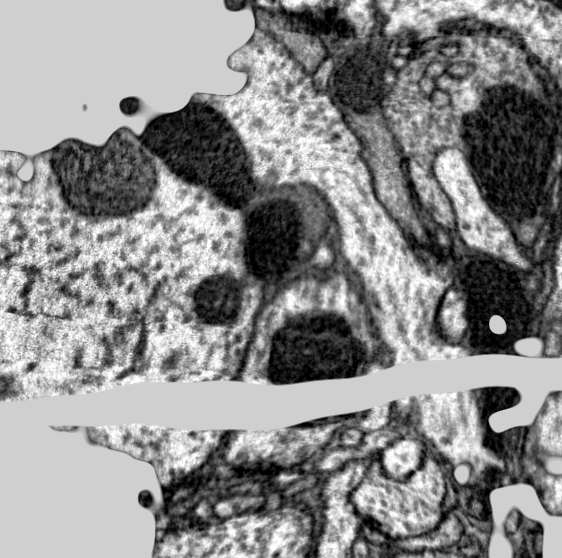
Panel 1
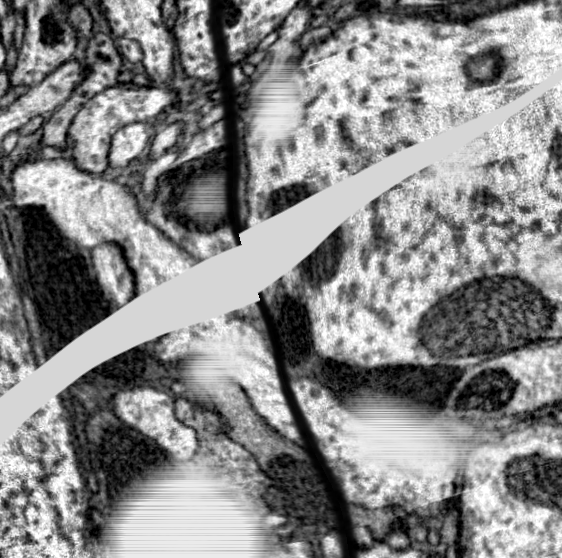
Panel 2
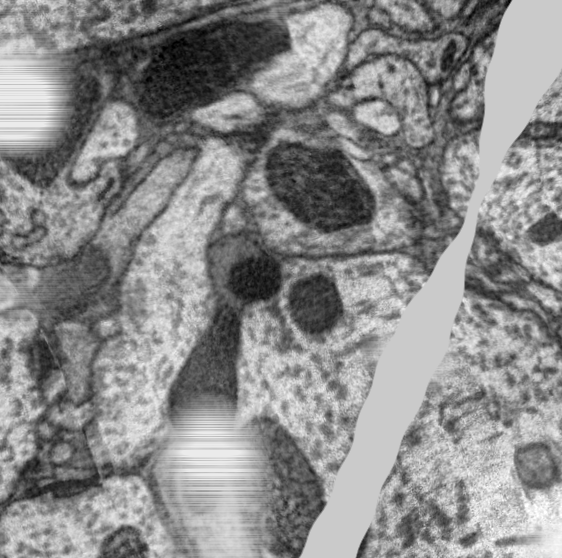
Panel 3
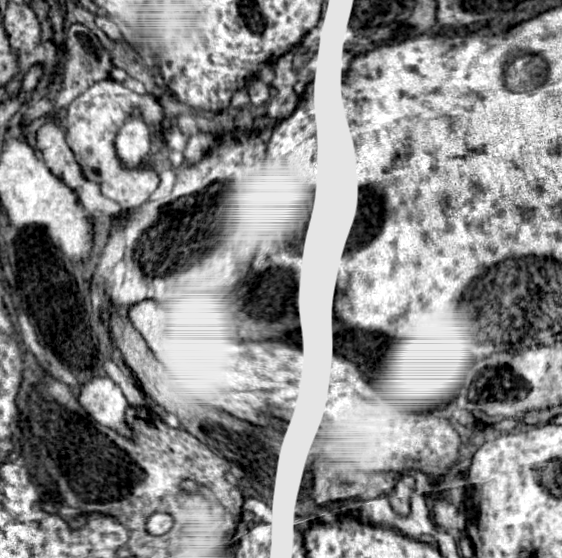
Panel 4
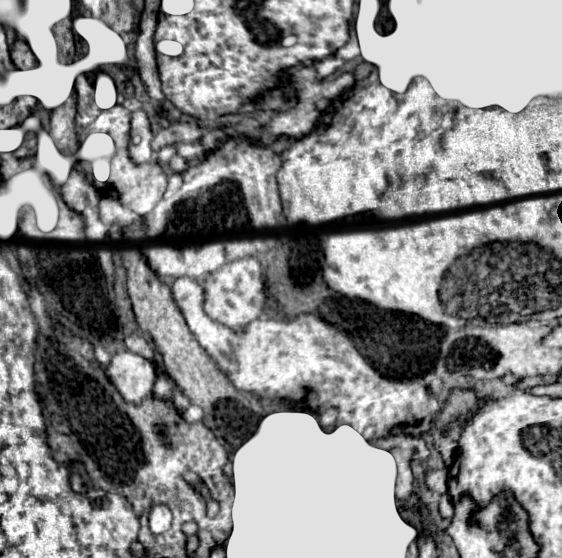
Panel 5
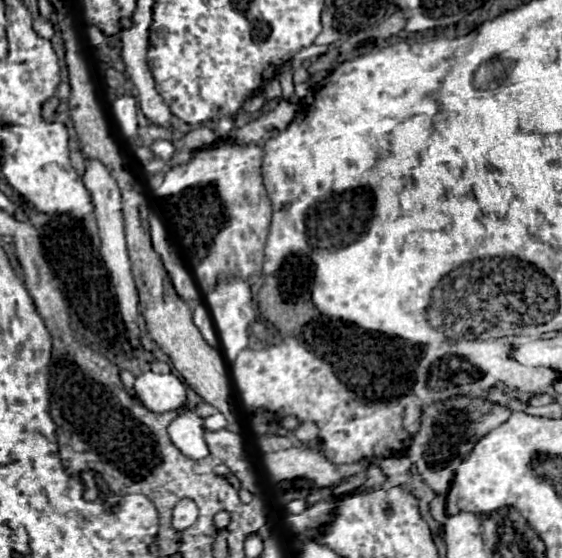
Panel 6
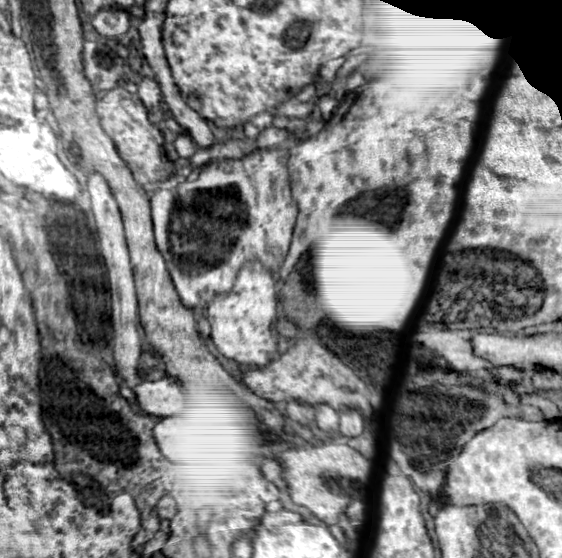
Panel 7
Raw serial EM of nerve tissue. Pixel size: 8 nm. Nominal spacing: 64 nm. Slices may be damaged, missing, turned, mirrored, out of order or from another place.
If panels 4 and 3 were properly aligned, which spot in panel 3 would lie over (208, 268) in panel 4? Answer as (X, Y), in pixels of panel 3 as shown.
(280, 216)

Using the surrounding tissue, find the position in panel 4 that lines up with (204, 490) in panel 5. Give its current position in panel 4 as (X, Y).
(207, 493)

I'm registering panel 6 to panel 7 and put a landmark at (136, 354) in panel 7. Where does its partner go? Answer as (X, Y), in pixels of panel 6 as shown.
(141, 348)

